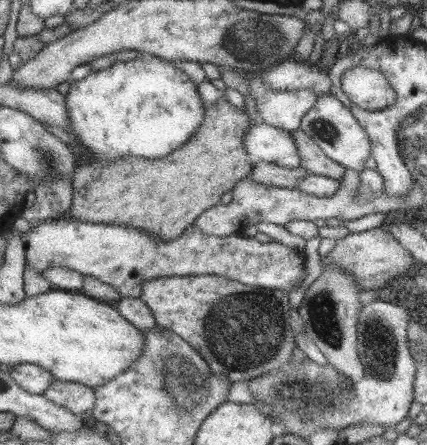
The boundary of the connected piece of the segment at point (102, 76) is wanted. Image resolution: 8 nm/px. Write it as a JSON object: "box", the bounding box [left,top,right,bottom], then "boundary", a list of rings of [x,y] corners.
{"box":[63,56,205,161],"boundary":[[[151,56],[134,60],[115,62],[102,70],[91,70],[82,79],[67,81],[68,89],[63,101],[74,138],[98,161],[119,160],[119,158],[140,157],[157,159],[168,156],[179,149],[195,133],[203,121],[205,103],[197,94],[197,84],[175,68],[174,62]]]}

